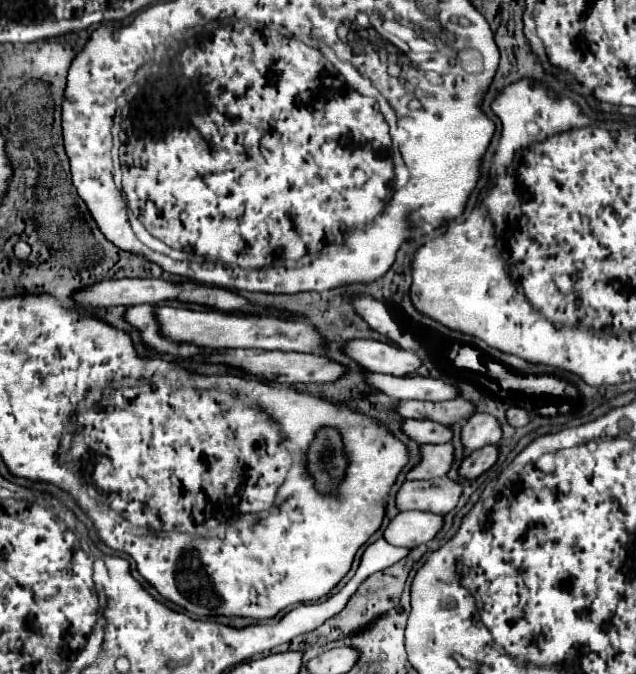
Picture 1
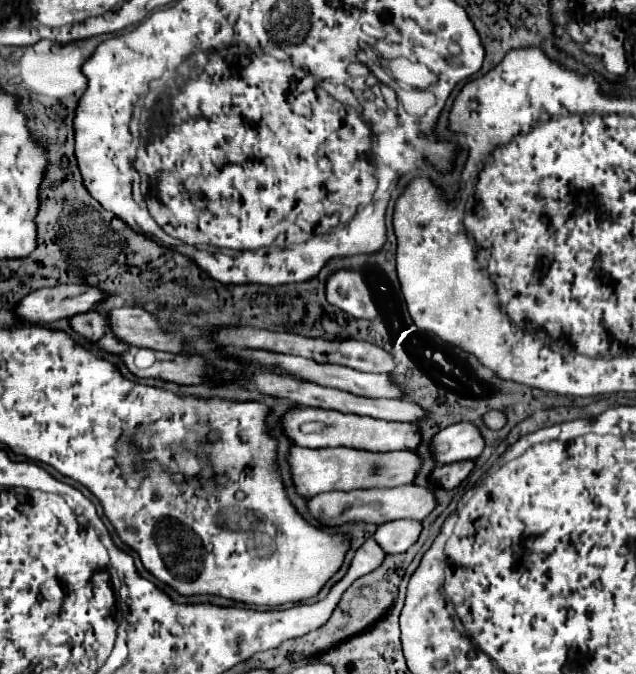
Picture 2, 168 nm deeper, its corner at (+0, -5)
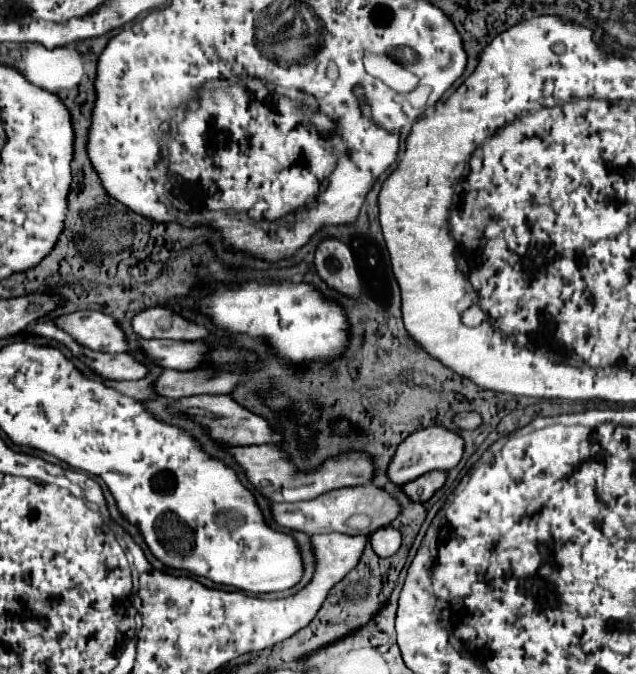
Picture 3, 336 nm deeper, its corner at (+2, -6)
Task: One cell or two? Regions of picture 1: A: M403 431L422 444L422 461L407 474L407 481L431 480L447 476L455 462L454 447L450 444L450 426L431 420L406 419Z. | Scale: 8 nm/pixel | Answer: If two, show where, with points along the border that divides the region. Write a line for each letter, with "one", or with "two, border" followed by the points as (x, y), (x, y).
A: two, border (449, 443), (424, 443), (422, 445)

